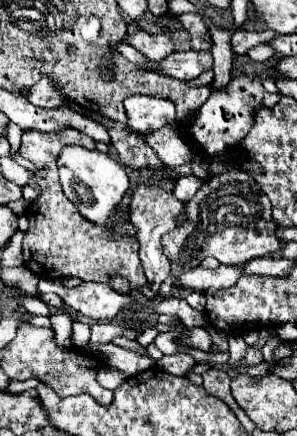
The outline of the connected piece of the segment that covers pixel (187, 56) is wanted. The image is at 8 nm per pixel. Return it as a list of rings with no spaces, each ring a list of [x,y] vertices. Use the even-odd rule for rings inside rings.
[[[195,50],[173,52],[159,62],[147,60],[143,64],[137,64],[137,68],[147,70],[147,72],[157,72],[157,74],[169,76],[169,78],[195,80],[201,72],[213,68],[213,56],[209,52],[195,52]]]

